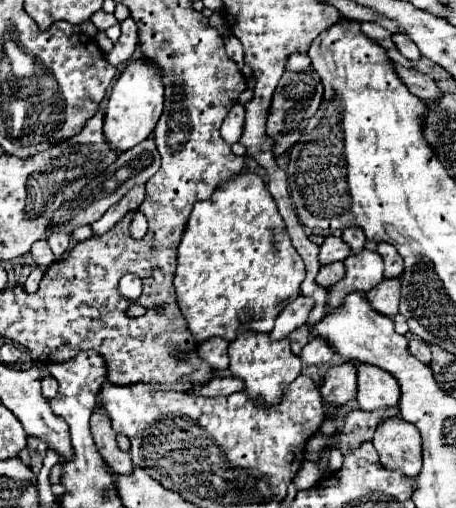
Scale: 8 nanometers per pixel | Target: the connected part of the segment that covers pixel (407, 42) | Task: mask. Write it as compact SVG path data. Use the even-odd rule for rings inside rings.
M392 34L392 42L396 44L396 48L406 56L410 58L412 62L418 62L422 58L422 54L418 52L418 46L408 38L408 36L402 36L402 34Z

